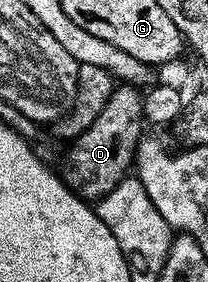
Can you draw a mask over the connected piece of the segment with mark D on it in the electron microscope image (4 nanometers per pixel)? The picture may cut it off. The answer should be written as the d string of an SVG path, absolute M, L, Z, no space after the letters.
M118 84L111 91L111 99L107 99L107 107L99 111L99 117L91 123L87 131L83 131L72 141L68 142L65 158L61 161L59 176L73 192L93 203L110 193L116 185L127 176L135 161L135 146L142 136L143 130L143 93L136 85Z

